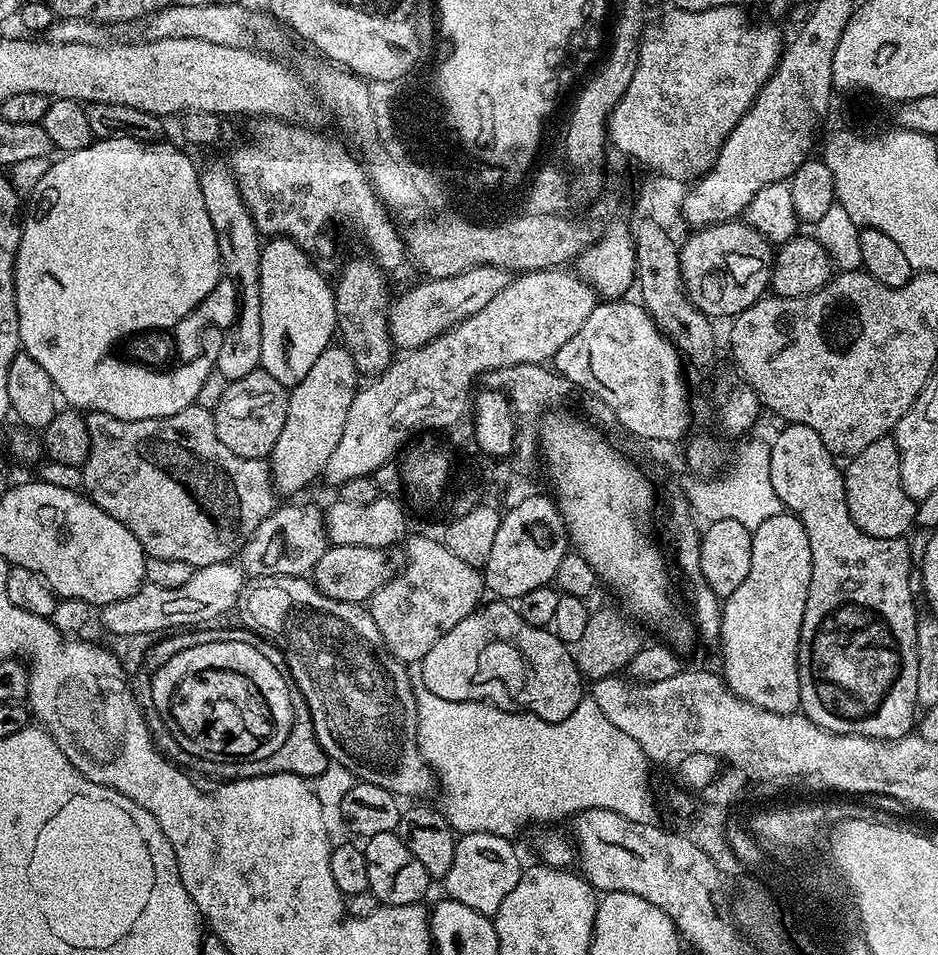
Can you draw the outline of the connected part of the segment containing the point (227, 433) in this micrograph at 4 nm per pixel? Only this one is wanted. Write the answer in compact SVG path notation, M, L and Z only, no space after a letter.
M263 370L231 381L226 394L222 394L222 402L211 409L219 440L242 458L268 460L274 450L274 442L278 442L278 434L282 434L282 426L286 426L288 394L289 389L280 384L278 378L270 378L270 374Z

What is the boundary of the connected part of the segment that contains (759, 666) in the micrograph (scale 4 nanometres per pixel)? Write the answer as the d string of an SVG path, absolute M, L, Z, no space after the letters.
M782 510L777 516L766 518L761 524L752 529L752 541L750 542L750 574L742 581L742 586L734 590L722 604L722 630L720 631L720 660L724 663L722 679L728 685L728 689L738 698L750 702L754 706L762 706L762 710L774 710L774 714L790 714L797 711L800 706L800 683L798 682L798 642L802 630L802 614L806 614L806 594L810 590L810 574L812 573L812 559L810 558L810 538L806 538L806 530L798 517L791 512Z

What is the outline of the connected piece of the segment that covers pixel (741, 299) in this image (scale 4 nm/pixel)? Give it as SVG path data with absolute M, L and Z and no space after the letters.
M739 219L730 220L722 224L710 224L706 228L689 231L684 244L679 245L680 273L684 279L684 291L688 293L690 302L699 312L704 312L710 318L728 316L734 318L742 314L754 302L758 302L769 291L772 282L772 262L774 259L773 245L768 243L758 230Z

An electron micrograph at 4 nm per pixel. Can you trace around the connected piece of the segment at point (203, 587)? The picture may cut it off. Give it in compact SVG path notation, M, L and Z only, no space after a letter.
M229 562L202 566L195 569L186 586L154 586L145 583L130 598L103 605L98 612L98 624L105 628L108 636L116 634L164 634L169 630L184 630L189 626L208 626L219 616L231 613L236 599L246 583L246 573L239 563Z

